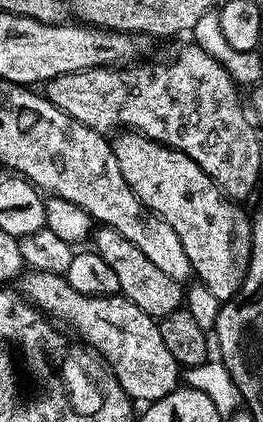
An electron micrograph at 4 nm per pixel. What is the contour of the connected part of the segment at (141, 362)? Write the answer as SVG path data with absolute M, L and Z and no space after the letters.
M40 270L24 273L18 279L17 290L44 314L55 320L60 318L64 327L72 326L80 334L76 335L110 366L121 388L133 400L139 401L140 398L143 404L150 404L172 394L180 385L181 367L177 360L173 360L169 348L165 348L158 321L141 312L141 308L127 298L85 296L73 289L64 275Z

